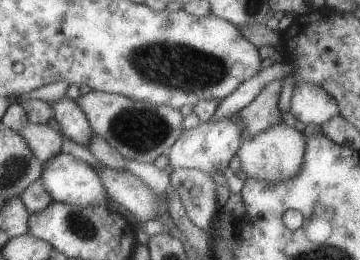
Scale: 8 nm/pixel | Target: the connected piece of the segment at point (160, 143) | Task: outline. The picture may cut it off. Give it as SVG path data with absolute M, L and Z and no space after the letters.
M97 91L81 95L74 101L82 108L95 134L109 142L126 160L153 164L178 141L183 130L182 111L167 105L152 105L147 101L134 101L125 95Z

